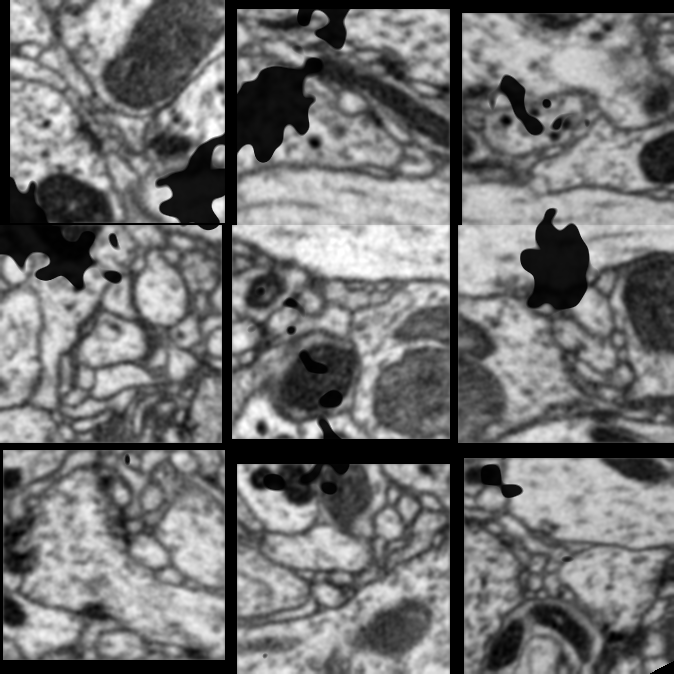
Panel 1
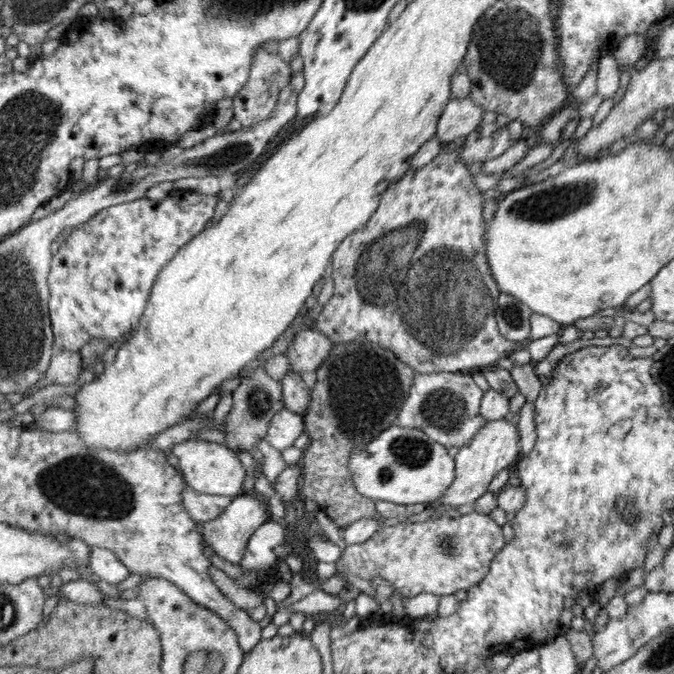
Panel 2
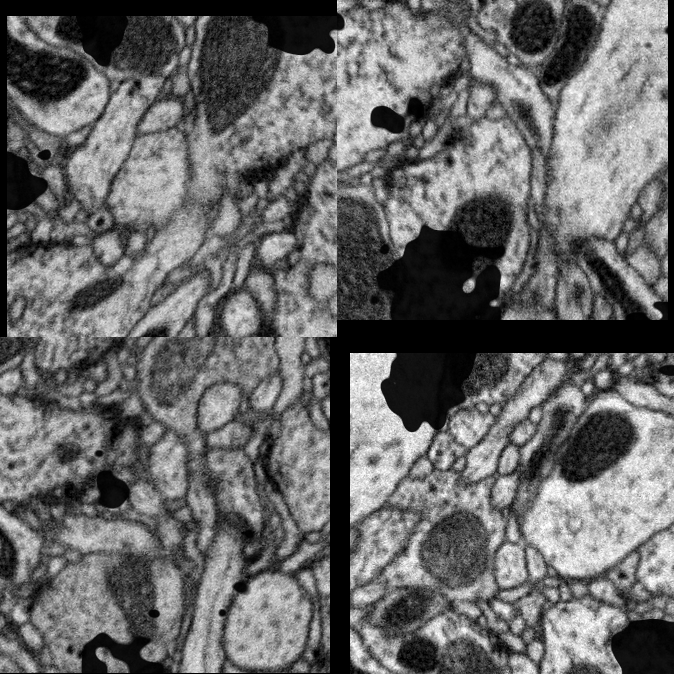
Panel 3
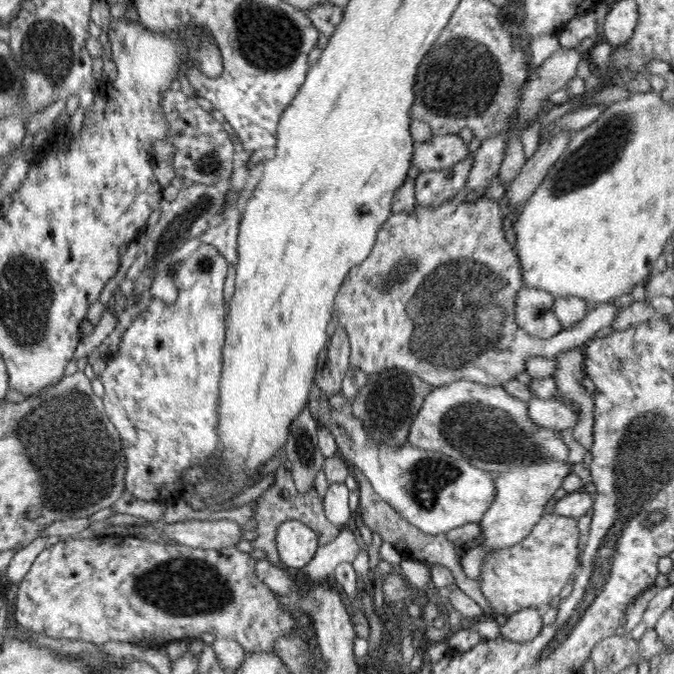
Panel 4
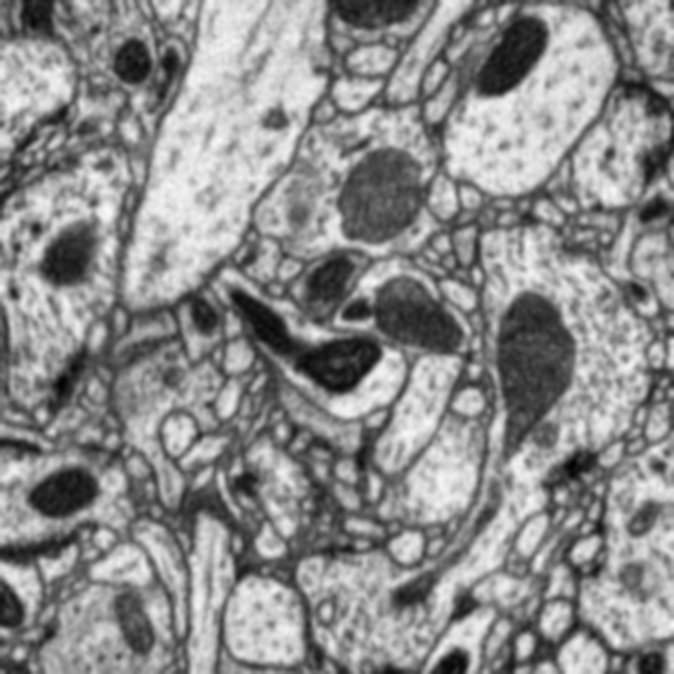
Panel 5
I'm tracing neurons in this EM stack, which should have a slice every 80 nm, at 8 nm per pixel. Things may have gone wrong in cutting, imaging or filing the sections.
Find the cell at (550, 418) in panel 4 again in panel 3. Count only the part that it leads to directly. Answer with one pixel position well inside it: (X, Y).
(524, 671)

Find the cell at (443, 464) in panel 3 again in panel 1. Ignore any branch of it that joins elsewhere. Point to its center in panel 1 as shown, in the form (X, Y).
(577, 343)

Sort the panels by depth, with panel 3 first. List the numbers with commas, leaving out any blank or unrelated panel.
3, 5, 4, 1, 2

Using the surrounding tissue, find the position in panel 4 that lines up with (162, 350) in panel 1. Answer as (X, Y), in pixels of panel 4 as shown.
(336, 560)

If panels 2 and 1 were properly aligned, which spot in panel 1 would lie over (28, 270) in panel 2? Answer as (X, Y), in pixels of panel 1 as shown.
(200, 42)

